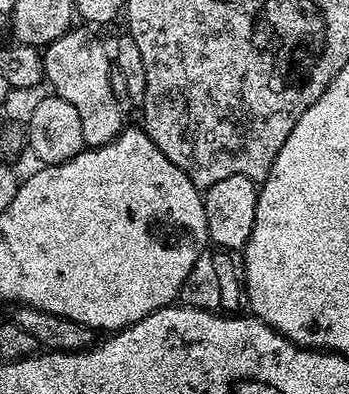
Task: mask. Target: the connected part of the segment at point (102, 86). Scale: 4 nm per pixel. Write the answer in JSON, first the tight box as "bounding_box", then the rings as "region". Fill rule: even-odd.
{"bounding_box":[44,31,123,149],"region":[[[70,31],[59,39],[44,46],[45,81],[56,96],[67,99],[71,107],[79,114],[79,123],[83,127],[83,139],[86,146],[97,149],[100,145],[111,143],[121,134],[121,110],[123,105],[111,91],[111,53],[105,50],[93,37],[85,33]]]}

